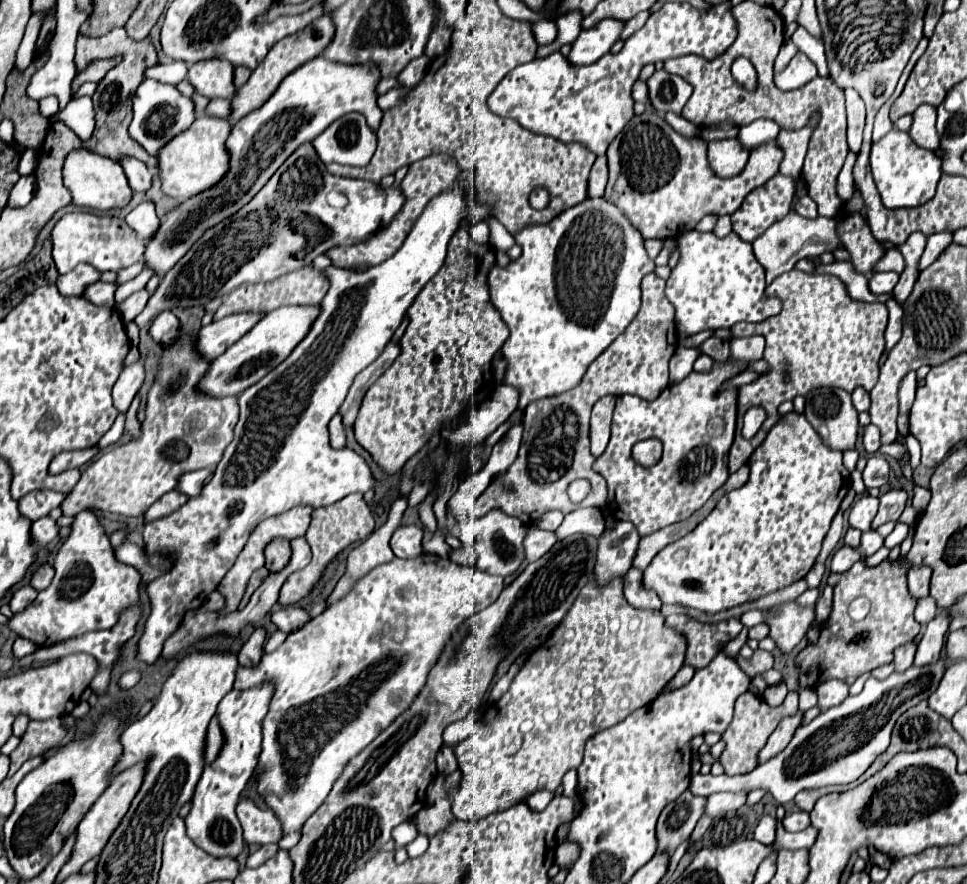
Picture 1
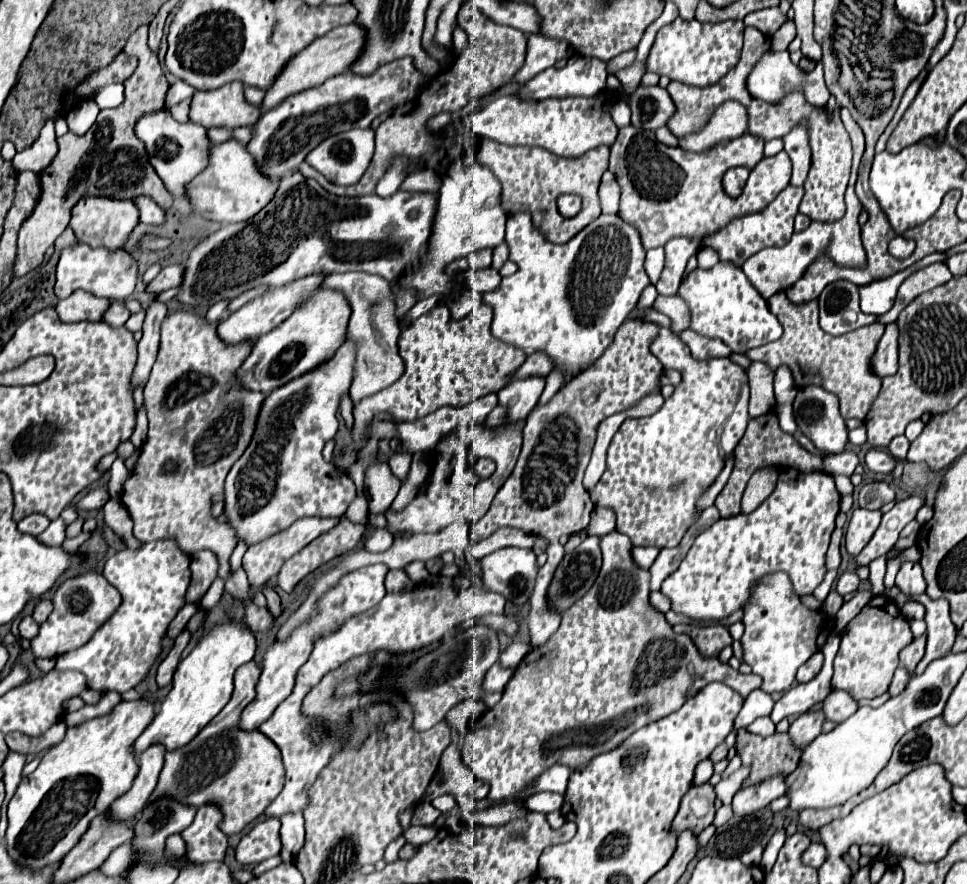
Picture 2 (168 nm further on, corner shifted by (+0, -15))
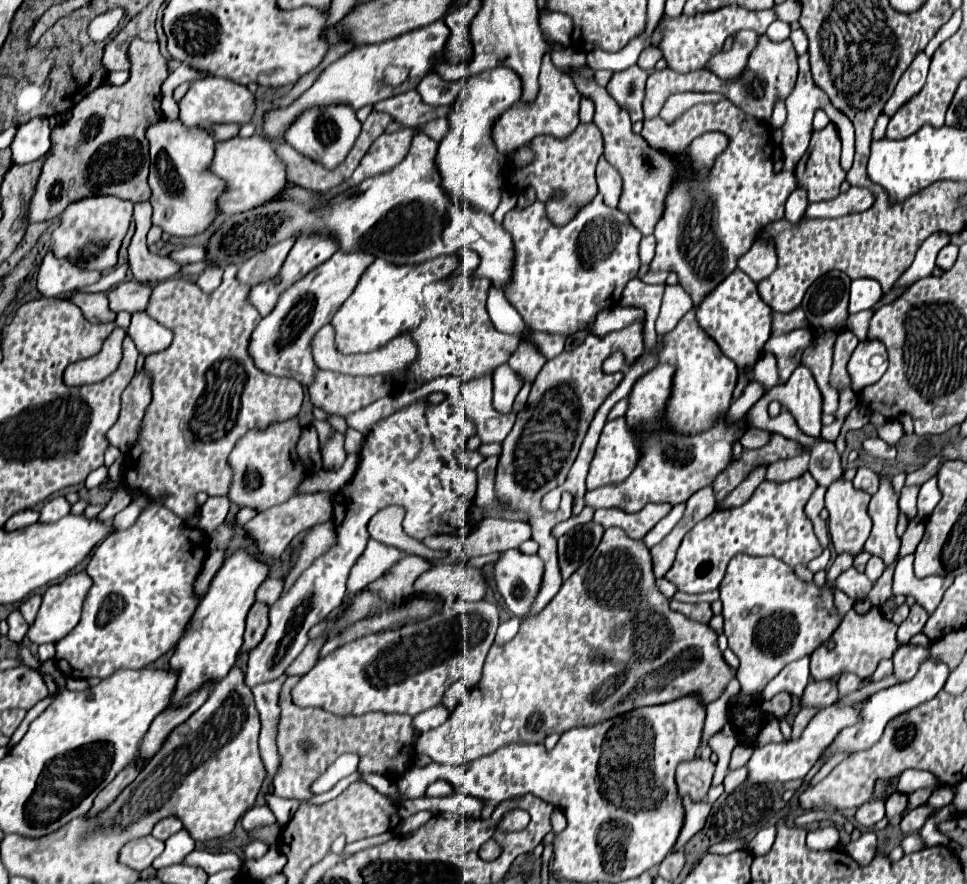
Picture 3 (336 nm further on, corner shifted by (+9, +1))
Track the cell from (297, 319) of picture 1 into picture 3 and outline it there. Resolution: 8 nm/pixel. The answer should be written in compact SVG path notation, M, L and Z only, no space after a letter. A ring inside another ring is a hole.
M338 250L330 260L308 272L302 280L292 284L278 300L274 310L262 318L250 338L248 354L252 356L254 364L268 374L286 376L298 380L304 386L314 382L318 366L312 358L312 340L316 332L332 320L344 300L356 288L366 264L372 264L374 256L364 252L342 252Z

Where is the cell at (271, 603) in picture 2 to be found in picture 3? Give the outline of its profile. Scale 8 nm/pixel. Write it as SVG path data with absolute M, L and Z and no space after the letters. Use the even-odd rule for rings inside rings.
M254 602L254 606L248 612L242 650L252 650L262 640L266 628L268 628L268 604Z

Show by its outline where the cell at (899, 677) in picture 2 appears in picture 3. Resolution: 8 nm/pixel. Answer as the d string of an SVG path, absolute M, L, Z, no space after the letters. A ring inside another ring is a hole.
M906 644L906 646L900 646L894 656L892 656L892 662L894 662L894 676L900 680L900 682L906 682L910 680L916 672L918 672L918 664L928 656L928 650L922 648L922 646L914 646L914 644Z

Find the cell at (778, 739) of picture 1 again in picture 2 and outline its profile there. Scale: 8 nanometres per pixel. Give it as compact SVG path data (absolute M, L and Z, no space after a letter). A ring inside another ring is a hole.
M821 710L805 712L791 724L789 738L797 746L807 746L811 740L815 740L823 732L823 722L825 722L825 716Z

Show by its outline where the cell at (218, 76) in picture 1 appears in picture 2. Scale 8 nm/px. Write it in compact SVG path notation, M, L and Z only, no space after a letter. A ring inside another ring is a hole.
M231 82L217 90L195 92L191 102L191 122L203 128L227 128L235 130L241 126L253 126L261 116L261 110L249 104L243 96L243 84Z

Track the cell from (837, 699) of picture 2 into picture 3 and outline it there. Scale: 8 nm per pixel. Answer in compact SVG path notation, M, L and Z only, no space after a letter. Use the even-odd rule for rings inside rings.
M842 674L842 676L838 678L836 686L838 686L840 696L846 696L846 694L850 694L850 692L858 690L858 686L860 686L860 678L858 678L858 676L854 676L854 674Z

